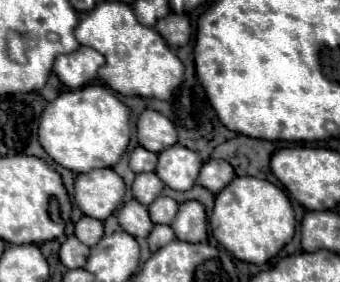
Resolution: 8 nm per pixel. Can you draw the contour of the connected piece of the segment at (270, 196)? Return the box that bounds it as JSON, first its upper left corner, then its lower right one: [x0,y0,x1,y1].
[209,176,295,264]

